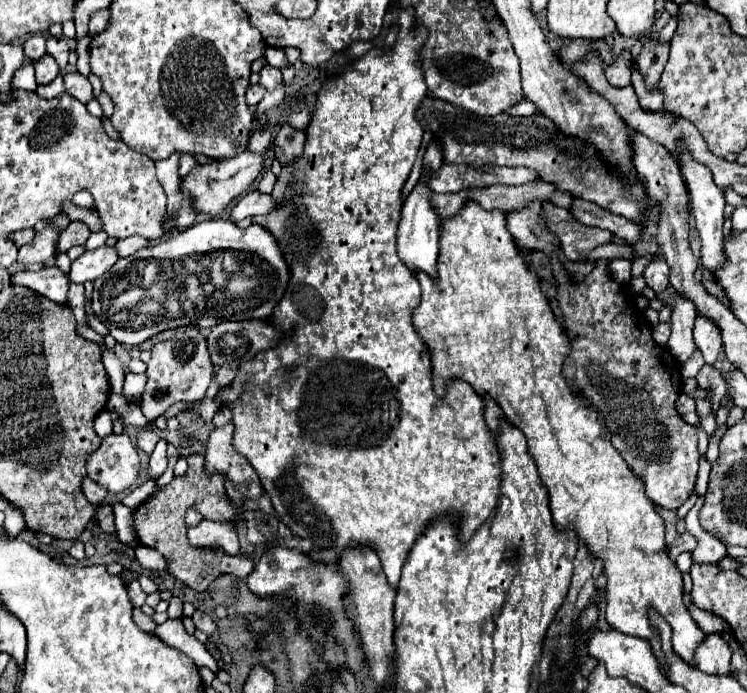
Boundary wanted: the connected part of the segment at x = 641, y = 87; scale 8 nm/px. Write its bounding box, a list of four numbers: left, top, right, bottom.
[631,64,663,110]

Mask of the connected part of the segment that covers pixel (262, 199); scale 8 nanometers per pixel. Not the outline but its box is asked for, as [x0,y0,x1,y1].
[229,192,273,222]

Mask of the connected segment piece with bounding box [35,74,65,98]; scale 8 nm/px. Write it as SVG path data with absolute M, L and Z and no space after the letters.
M59 74L53 82L43 84L43 86L37 86L35 92L37 92L39 96L43 96L43 98L55 98L55 96L59 96L63 90L65 90L63 76Z

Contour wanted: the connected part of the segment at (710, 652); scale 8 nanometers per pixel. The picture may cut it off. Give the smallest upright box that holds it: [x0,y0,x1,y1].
[695,634,731,676]

